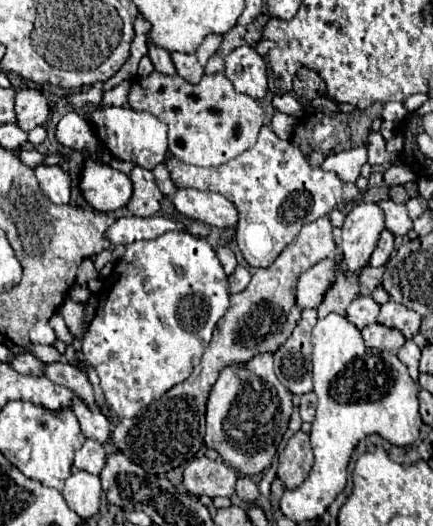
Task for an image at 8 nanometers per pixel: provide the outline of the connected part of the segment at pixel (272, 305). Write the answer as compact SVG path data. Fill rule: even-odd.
M322 216L306 224L270 268L258 268L246 290L230 296L230 308L222 316L222 320L218 320L214 336L200 364L192 370L190 378L170 388L160 400L154 400L148 408L142 408L140 414L132 420L124 418L116 426L116 430L112 432L116 448L150 474L164 474L184 462L190 462L204 442L206 402L220 372L226 366L244 368L256 354L276 352L290 338L300 318L298 306L294 302L296 280L318 260L338 256L340 254L332 240L330 218Z

